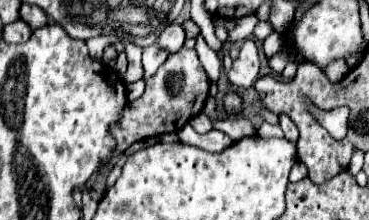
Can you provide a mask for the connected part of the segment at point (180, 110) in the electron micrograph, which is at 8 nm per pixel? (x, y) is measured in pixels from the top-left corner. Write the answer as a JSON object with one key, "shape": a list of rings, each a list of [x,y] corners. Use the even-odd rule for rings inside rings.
{"shape":[[[182,47],[178,53],[170,55],[160,65],[156,75],[146,81],[144,95],[134,101],[128,101],[120,121],[110,127],[110,133],[116,141],[116,149],[112,151],[112,155],[124,153],[132,143],[142,141],[146,137],[160,137],[164,133],[180,131],[198,113],[198,109],[202,111],[208,91],[210,91],[210,79],[206,77],[206,71],[202,69],[198,61],[196,49]],[[198,101],[200,101],[200,107],[198,107]]]}

